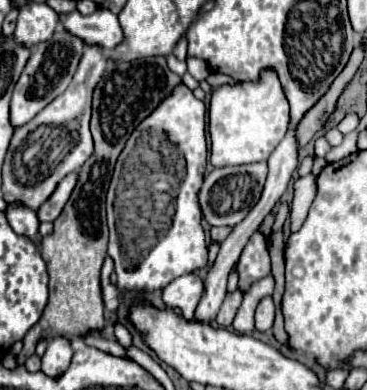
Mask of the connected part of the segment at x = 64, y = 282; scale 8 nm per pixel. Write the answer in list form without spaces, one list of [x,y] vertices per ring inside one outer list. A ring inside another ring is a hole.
[[[164,56],[138,58],[134,62],[114,62],[114,72],[104,72],[94,88],[90,132],[94,138],[94,154],[78,170],[78,182],[66,202],[62,214],[54,220],[54,230],[40,238],[40,254],[48,266],[50,296],[40,320],[24,336],[20,360],[34,354],[36,342],[42,338],[66,336],[80,338],[86,332],[104,326],[104,304],[100,292],[100,268],[106,258],[108,226],[106,226],[106,190],[112,178],[112,168],[122,152],[132,130],[160,104],[172,88],[180,84],[180,76],[170,72]]]

